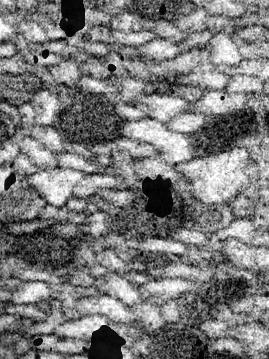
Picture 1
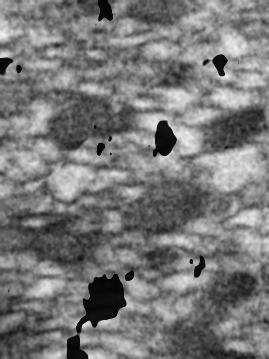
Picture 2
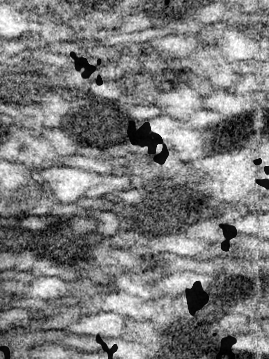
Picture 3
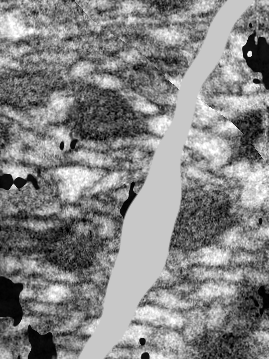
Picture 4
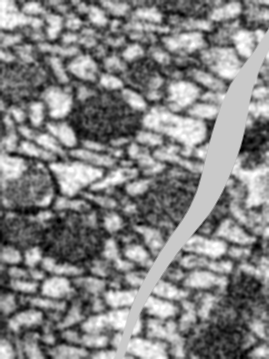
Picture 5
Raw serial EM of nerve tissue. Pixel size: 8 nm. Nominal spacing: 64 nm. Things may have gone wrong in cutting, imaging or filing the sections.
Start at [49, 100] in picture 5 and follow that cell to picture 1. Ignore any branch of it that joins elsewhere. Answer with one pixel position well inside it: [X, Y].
[46, 107]

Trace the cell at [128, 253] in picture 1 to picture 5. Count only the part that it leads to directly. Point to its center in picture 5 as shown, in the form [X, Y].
[151, 235]

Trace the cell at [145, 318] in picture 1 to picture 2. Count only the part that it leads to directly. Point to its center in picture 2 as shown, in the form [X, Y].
[165, 311]

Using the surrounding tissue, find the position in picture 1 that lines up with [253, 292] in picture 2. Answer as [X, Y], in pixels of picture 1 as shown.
[248, 295]

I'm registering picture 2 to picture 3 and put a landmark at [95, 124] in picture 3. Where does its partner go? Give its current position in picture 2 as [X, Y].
[86, 122]

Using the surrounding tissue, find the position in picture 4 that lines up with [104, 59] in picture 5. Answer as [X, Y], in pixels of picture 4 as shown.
[107, 61]

